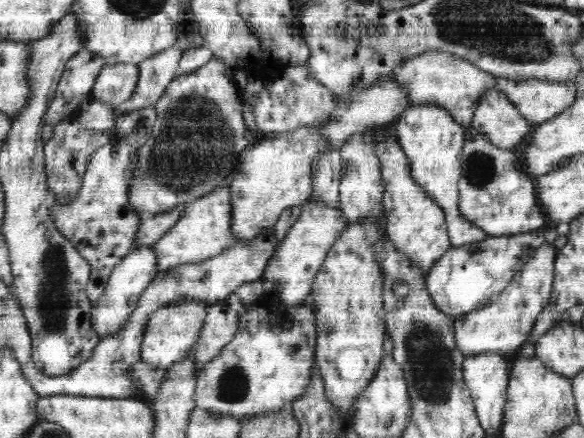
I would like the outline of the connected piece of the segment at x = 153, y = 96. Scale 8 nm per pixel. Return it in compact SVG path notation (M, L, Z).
M173 46L140 62L138 83L132 97L115 107L114 111L117 114L126 114L154 106L164 95L168 84L178 76L182 54L179 47Z

